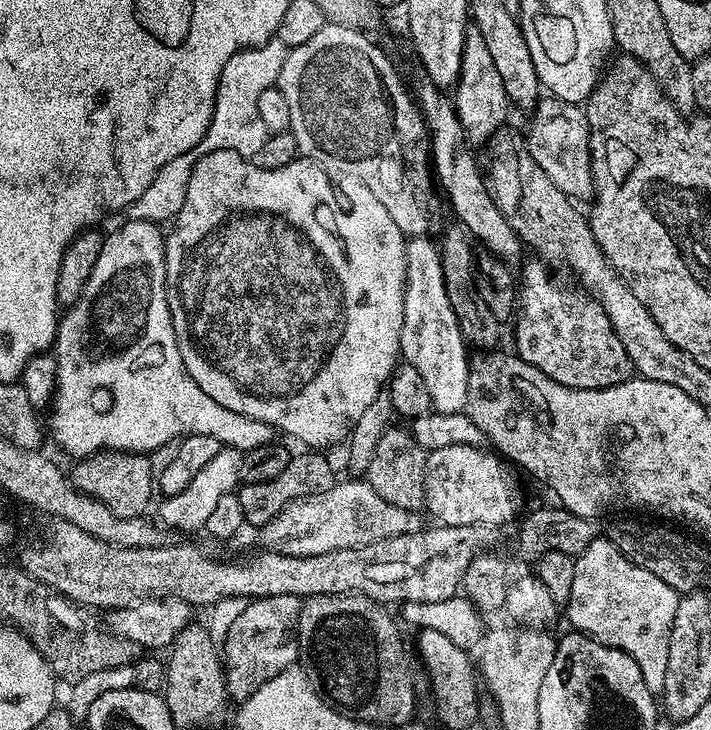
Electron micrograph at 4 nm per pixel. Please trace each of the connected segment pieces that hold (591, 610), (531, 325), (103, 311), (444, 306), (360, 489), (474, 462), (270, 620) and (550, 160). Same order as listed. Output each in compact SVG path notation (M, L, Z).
M597 538L586 546L581 556L575 557L574 586L570 586L570 598L566 605L568 620L573 629L582 632L592 640L602 642L611 648L622 650L638 662L646 686L654 694L663 693L666 682L666 662L670 662L670 630L674 626L674 610L678 610L680 596L662 578L654 578L650 570L634 566L606 538Z
M539 258L532 261L518 272L518 311L514 316L516 324L515 355L525 360L530 366L542 370L554 382L567 388L581 388L594 390L595 388L609 388L615 384L626 382L633 375L634 369L626 352L626 346L618 338L606 310L596 297L585 292L579 286L567 288L564 284L552 280L549 265Z
M125 219L125 224L121 228L110 231L104 237L102 254L98 254L98 263L94 266L94 274L90 274L90 282L82 290L78 302L74 302L59 317L56 330L56 343L54 345L54 355L56 357L56 395L52 398L50 413L52 412L52 436L56 439L56 444L60 448L65 448L70 455L75 458L87 458L95 456L97 452L105 450L115 450L118 452L138 452L141 454L151 454L156 448L164 445L171 445L186 436L201 436L210 434L210 438L218 438L220 445L226 448L236 448L242 454L255 452L258 448L267 448L277 439L276 429L271 428L266 422L257 420L246 420L242 414L228 412L226 406L218 406L212 403L210 394L202 394L202 386L190 378L186 366L182 362L182 354L178 350L178 342L174 334L174 326L170 318L170 306L166 298L166 250L164 242L165 233L159 232L157 225L150 220Z
M427 235L413 236L405 243L404 253L408 261L406 262L406 282L404 283L404 321L402 322L402 330L400 331L400 355L403 363L414 366L414 370L418 370L418 374L426 381L426 387L430 393L430 402L433 409L437 413L454 414L455 412L464 412L468 408L468 373L470 371L470 352L469 345L465 343L462 330L459 328L458 318L454 314L454 309L450 306L449 295L446 292L446 286L443 282L442 262L440 261L440 249L435 239L428 240Z
M352 478L337 482L333 488L301 500L291 500L270 522L259 525L260 540L265 549L287 556L313 556L343 548L363 548L366 544L382 542L395 536L421 531L420 516L402 510L374 494L367 479Z
M452 445L428 452L424 508L437 525L476 528L480 524L508 524L525 511L524 488L513 465L486 451L474 445Z
M274 594L252 598L245 603L244 609L237 620L229 628L228 636L222 641L222 659L224 668L225 686L229 697L233 701L242 702L254 694L267 680L282 674L282 670L293 667L301 655L300 638L300 605L301 597L290 594Z
M555 98L541 99L534 109L536 117L528 128L526 150L542 170L546 170L546 178L562 190L569 200L581 202L591 201L594 196L592 182L592 131L588 125L588 113L581 105L571 104Z

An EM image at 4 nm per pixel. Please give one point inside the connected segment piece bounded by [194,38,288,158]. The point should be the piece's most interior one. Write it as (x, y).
(235, 124)

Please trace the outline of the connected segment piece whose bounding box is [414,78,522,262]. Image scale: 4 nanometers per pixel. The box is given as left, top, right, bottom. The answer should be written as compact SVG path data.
M429 78L421 79L416 84L416 92L414 88L414 98L422 111L430 135L430 164L439 185L441 182L448 194L455 219L467 228L470 237L477 241L480 239L479 243L488 251L501 260L515 262L522 251L520 239L518 234L514 234L510 222L506 222L502 210L498 210L496 199L493 198L491 187L482 171L482 164L480 168L475 154L472 153L473 145L456 116L455 107L450 105L449 99L447 102L435 82Z

